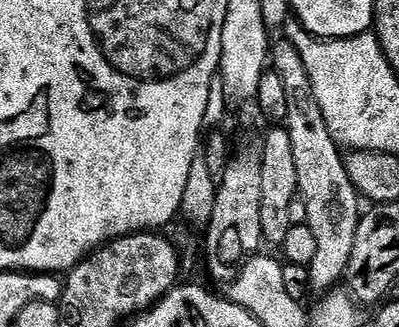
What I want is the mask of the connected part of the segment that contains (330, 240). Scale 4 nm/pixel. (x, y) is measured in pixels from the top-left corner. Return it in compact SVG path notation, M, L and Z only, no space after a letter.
M280 39L269 49L269 61L273 71L285 82L285 99L289 103L289 115L285 128L289 143L293 143L293 160L297 166L299 197L305 203L305 215L309 231L317 238L317 255L309 266L311 287L316 294L323 295L334 290L344 280L349 267L349 255L353 255L353 239L361 216L361 198L345 171L345 157L341 146L333 139L321 115L317 95L313 95L313 83L309 83L309 71L301 63L301 55L291 42Z

